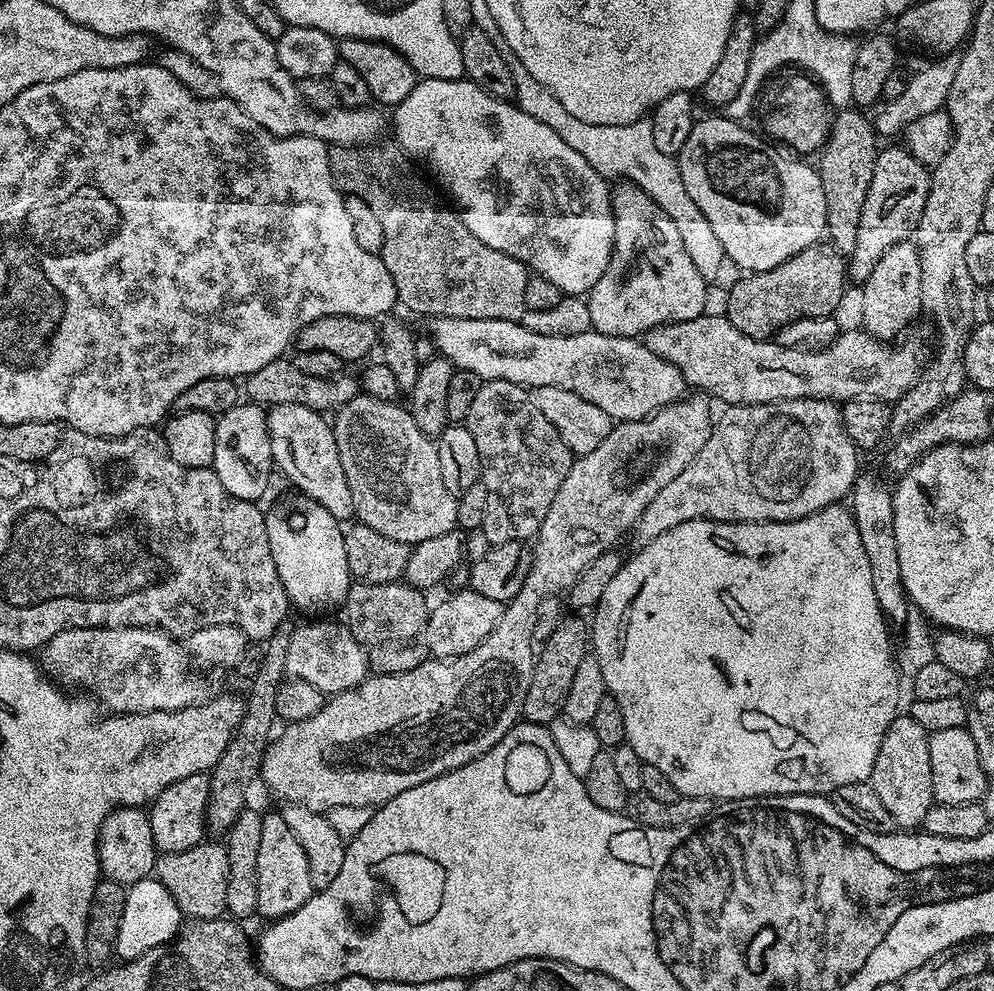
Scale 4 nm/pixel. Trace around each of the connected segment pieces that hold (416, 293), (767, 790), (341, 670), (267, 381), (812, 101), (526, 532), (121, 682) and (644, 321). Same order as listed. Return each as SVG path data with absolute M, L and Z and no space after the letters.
M395 142L380 143L341 144L329 147L328 161L330 162L332 181L335 182L337 188L345 196L362 198L362 202L366 202L366 206L370 206L370 211L378 217L378 223L382 226L382 250L378 255L383 260L386 270L390 270L390 278L394 278L397 301L401 305L405 304L410 311L417 312L420 316L426 316L425 318L445 316L446 318L490 318L491 320L523 321L524 313L528 311L526 306L526 282L530 275L528 267L522 262L510 258L510 254L502 254L502 250L490 250L490 246L486 246L486 242L478 242L478 238L474 238L474 234L470 234L470 230L465 226L459 215L447 203L445 203L446 205L440 204L439 198L432 193L431 186L416 173L417 165L402 151L399 144Z
M832 504L828 508L818 510L806 518L798 518L790 522L774 522L767 520L761 524L727 524L717 520L695 520L694 522L682 522L682 526L674 526L674 530L666 530L666 534L658 534L654 542L647 544L645 548L633 551L633 556L621 563L618 574L610 578L610 586L602 594L602 598L594 607L596 617L590 620L590 648L594 653L598 666L602 666L602 678L607 695L613 696L622 710L622 718L626 726L625 741L638 754L643 764L654 766L654 770L662 770L666 778L680 796L697 796L698 798L710 798L715 802L725 800L745 800L755 796L810 796L813 794L830 794L838 790L838 786L850 786L851 784L865 783L871 777L874 770L874 758L878 758L878 746L882 746L882 738L894 722L894 718L901 711L900 708L900 680L897 661L894 659L894 642L888 637L889 621L884 611L878 606L878 598L874 598L874 582L870 578L870 561L866 558L866 549L862 547L862 538L858 535L856 519L847 507L840 504Z
M316 618L313 624L304 624L296 628L290 638L289 657L286 658L287 675L297 680L310 682L320 692L335 694L345 692L347 688L356 688L369 675L368 659L364 647L356 641L354 634L343 623L335 624L332 618Z
M281 358L269 362L268 365L262 366L262 370L254 370L254 374L247 376L242 384L242 392L251 403L268 408L283 404L301 404L310 406L310 410L315 412L328 414L328 411L331 413L333 410L339 410L346 402L361 395L359 379L355 375L353 377L344 375L340 374L335 378L329 378L306 374L302 370L298 370L298 366L294 366L291 359Z
M784 70L779 74L769 76L764 81L764 85L760 88L754 101L754 112L760 115L760 124L764 127L765 132L763 132L763 135L769 141L783 146L789 153L800 158L808 158L811 152L813 154L819 153L823 149L824 143L828 141L828 137L832 134L834 109L828 103L828 96L811 76L800 70Z
M485 380L480 385L478 395L468 411L466 427L474 434L474 443L478 445L480 459L480 480L486 486L486 518L482 535L493 545L510 542L528 542L540 532L542 518L558 494L558 486L566 478L573 462L572 451L562 442L558 430L534 406L532 394L521 384L505 380Z
M71 628L47 640L38 660L53 681L64 686L77 684L80 687L77 689L87 690L109 713L177 712L183 708L195 708L209 692L200 677L203 675L190 663L187 651L176 644L179 643L161 628Z
M617 184L611 189L614 250L602 278L586 296L592 328L611 336L640 338L663 324L705 315L710 284L690 262L678 226L639 186Z

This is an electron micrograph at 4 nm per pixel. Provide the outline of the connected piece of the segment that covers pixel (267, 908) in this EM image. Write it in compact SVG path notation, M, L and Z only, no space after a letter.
M279 811L267 813L262 822L262 839L260 848L258 850L258 906L256 907L257 913L262 917L265 916L265 921L271 922L273 920L281 920L283 916L294 914L296 910L302 906L306 906L306 902L313 894L313 886L310 882L310 866L306 863L306 850L302 850L302 846L298 843L298 838L294 838L294 833L290 831L290 826L286 826L286 818Z

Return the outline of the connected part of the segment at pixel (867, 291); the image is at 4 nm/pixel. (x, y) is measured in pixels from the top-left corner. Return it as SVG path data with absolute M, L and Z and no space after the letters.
M911 239L901 244L890 246L886 254L874 266L870 278L862 286L860 296L860 320L863 331L869 332L875 340L895 341L895 336L917 315L921 315L920 299L922 298L922 266L918 250Z

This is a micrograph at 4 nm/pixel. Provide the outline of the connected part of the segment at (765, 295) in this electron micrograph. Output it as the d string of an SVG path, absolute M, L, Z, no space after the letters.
M821 242L806 246L786 262L765 272L741 275L740 280L726 293L728 321L742 334L755 340L775 337L782 326L807 316L830 316L837 310L846 285L846 256L832 245Z

